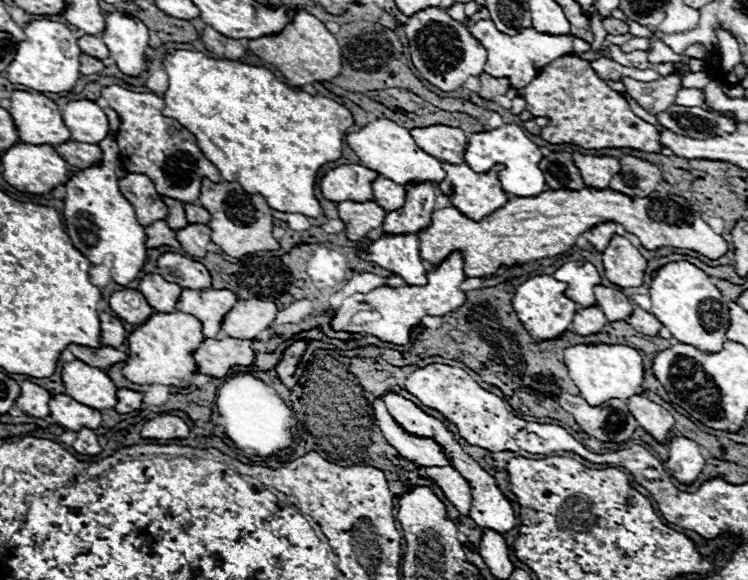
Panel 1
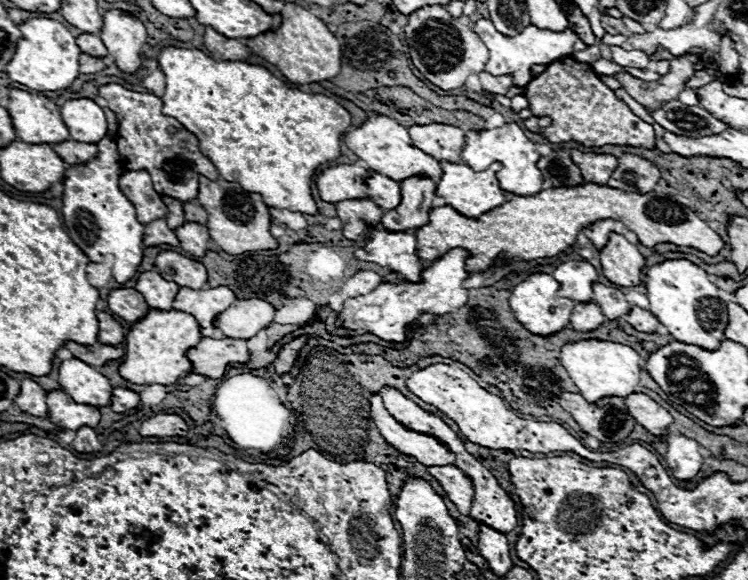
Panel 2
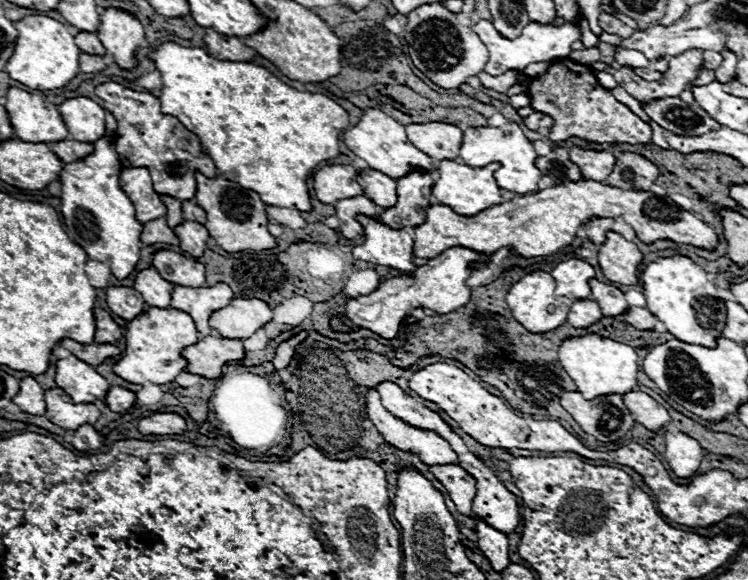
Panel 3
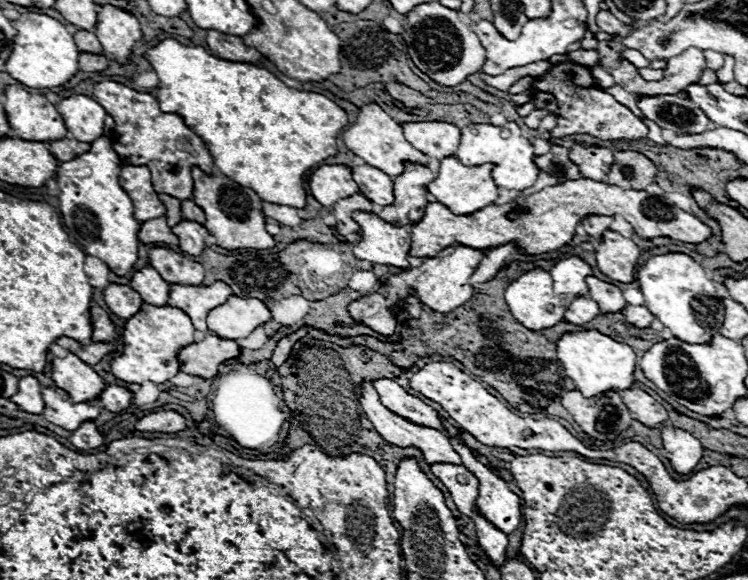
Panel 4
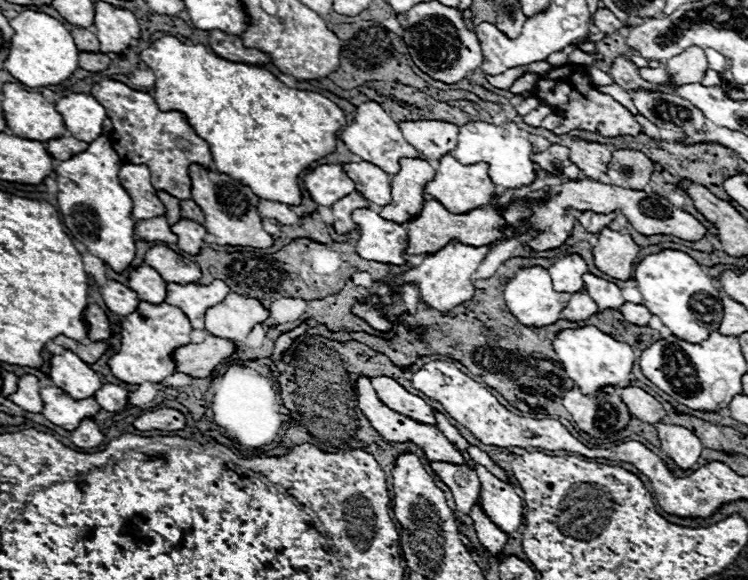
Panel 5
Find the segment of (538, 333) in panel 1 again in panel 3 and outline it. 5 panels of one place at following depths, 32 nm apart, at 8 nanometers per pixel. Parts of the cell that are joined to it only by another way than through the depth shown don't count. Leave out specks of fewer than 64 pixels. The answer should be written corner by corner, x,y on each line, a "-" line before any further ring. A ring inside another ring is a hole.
534,270
534,272
526,274
524,278
520,278
516,284
512,284
508,288
506,302
512,310
512,316
530,332
548,332
548,330
554,330
556,326
564,324
566,314
572,306
570,298
554,294
554,278
542,270

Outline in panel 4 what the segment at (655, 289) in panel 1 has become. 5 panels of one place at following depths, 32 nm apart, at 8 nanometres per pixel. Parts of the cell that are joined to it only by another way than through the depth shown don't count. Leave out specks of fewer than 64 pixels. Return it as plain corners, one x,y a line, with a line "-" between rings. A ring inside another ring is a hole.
668,252
648,258
636,270
636,280
644,296
644,306
666,326
678,340
690,344
708,342
718,334
724,322
724,304
716,292
714,282
706,276
704,268
694,262
688,254

